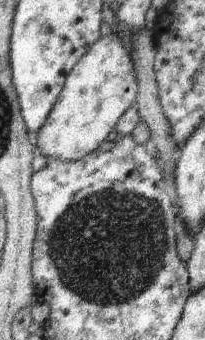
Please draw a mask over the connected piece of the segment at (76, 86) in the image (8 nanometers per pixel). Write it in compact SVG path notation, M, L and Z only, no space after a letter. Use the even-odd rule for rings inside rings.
M116 33L100 37L66 77L52 112L46 117L45 123L33 140L36 153L47 159L77 161L96 151L104 140L110 139L110 135L115 133L115 126L124 112L134 106L137 90L138 81L130 53L126 52Z

